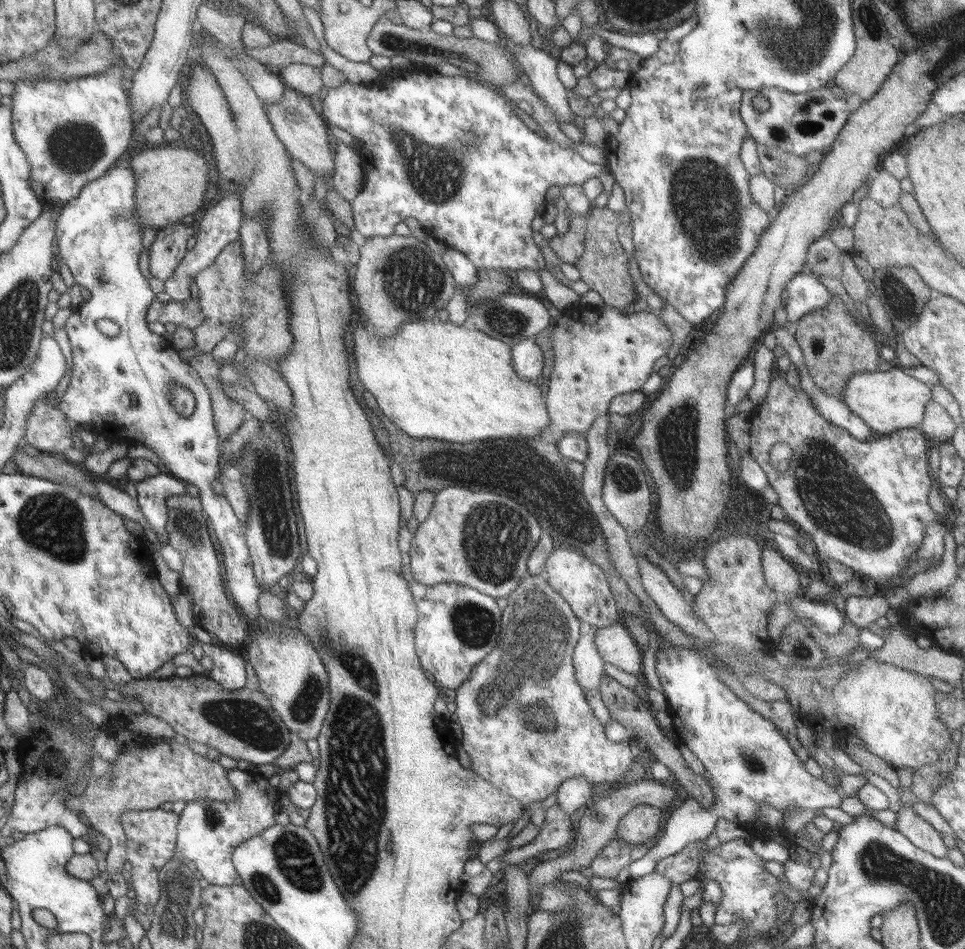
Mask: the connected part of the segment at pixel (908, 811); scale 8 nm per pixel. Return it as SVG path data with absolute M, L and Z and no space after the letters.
M898 787L900 809L893 830L908 838L918 849L924 850L936 858L946 858L949 849L944 845L942 834L936 831L926 820L914 813L913 803L918 801L911 789Z

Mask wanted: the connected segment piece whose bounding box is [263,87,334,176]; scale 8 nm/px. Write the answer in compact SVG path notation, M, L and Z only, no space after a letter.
M290 87L284 89L283 95L276 104L265 104L266 115L272 123L275 135L285 144L288 152L292 153L294 159L304 163L316 176L334 173L334 146L330 142L330 134L326 128L326 122L320 118L320 114L312 108L312 104L298 96L296 89Z

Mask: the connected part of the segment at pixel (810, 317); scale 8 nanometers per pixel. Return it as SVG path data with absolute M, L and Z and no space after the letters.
M833 295L832 300L828 302L826 308L818 308L812 310L800 320L796 322L795 340L798 342L802 355L804 355L804 364L808 368L808 376L814 380L816 388L822 389L830 396L839 398L843 395L844 388L848 384L848 380L858 374L858 372L877 372L879 371L880 362L880 345L877 345L877 340L874 340L875 331L865 324L858 322L847 310L846 304L840 300L838 295Z

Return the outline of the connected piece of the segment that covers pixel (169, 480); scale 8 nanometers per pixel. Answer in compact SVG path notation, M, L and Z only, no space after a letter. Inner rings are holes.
M165 471L135 484L140 510L162 544L168 541L165 528L170 511L169 498L184 492L184 486L184 482Z

